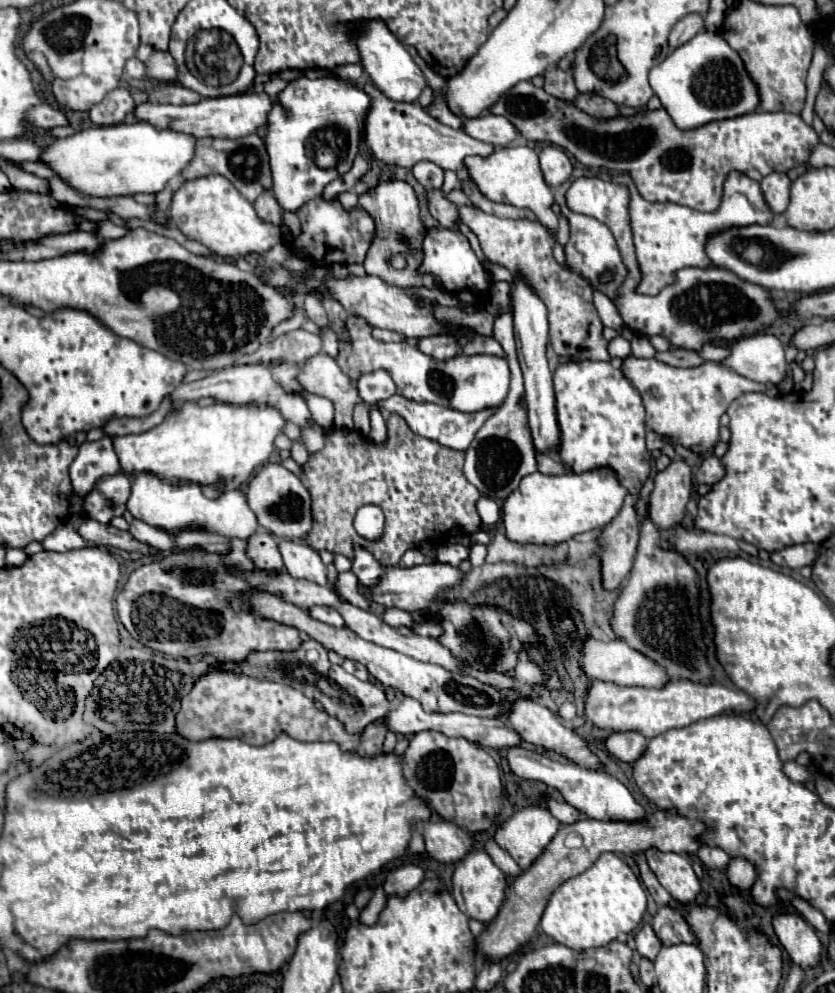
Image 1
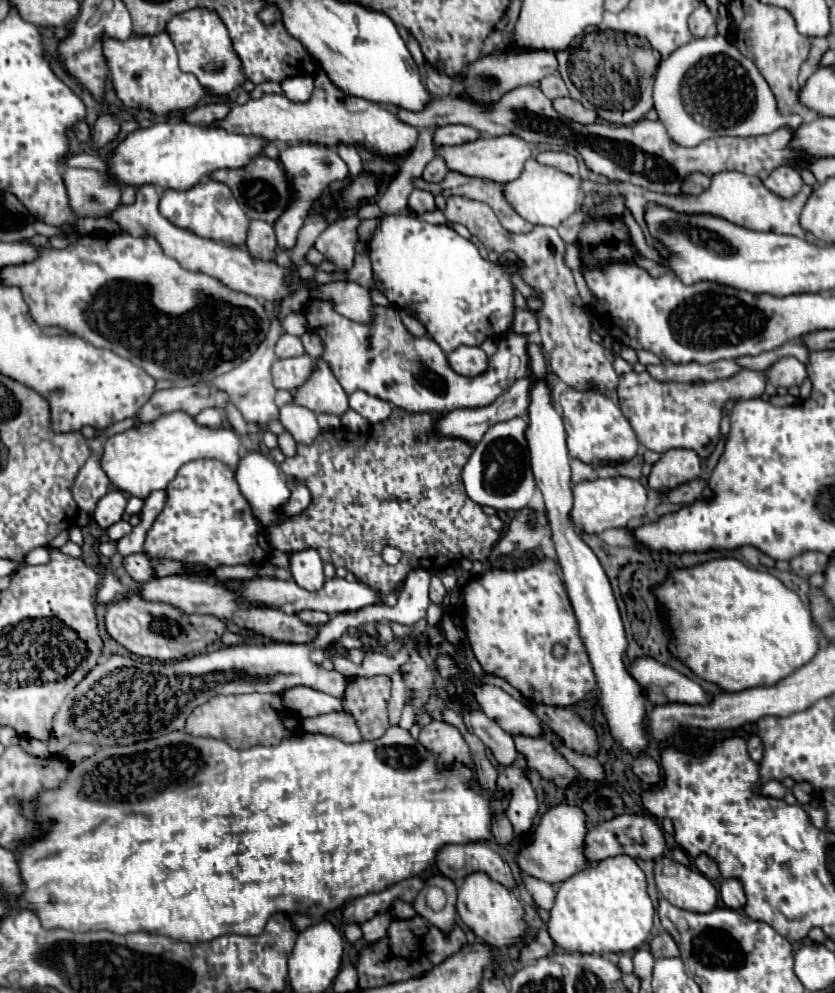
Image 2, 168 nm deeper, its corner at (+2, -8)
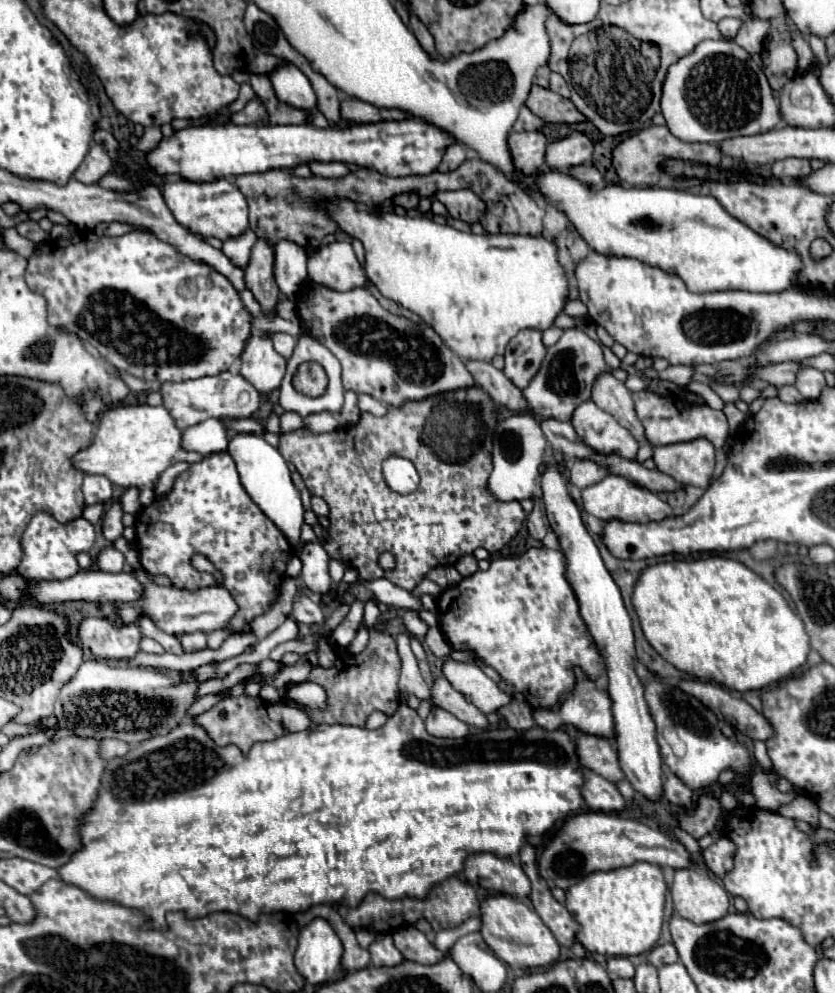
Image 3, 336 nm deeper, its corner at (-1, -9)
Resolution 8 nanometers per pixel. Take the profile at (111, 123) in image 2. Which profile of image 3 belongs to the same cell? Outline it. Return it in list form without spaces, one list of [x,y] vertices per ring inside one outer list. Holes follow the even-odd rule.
[[[93,143],[87,151],[87,157],[75,171],[75,179],[81,183],[97,183],[105,173],[109,173],[109,169],[111,157],[107,157],[107,151],[99,143]]]

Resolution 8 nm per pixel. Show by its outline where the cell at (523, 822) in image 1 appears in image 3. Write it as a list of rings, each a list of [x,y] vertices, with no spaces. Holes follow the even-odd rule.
[[[599,811],[577,813],[569,817],[545,845],[537,865],[539,875],[547,881],[547,885],[569,889],[593,871],[611,871],[617,867],[633,865],[637,861],[649,861],[671,869],[691,867],[689,853],[679,841],[673,841],[665,833],[655,831],[639,821]]]

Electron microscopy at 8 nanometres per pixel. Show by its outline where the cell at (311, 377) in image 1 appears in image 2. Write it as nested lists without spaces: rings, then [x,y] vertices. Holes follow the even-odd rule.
[[[308,354],[296,358],[276,358],[272,364],[272,382],[282,390],[296,390],[312,372],[314,358]]]

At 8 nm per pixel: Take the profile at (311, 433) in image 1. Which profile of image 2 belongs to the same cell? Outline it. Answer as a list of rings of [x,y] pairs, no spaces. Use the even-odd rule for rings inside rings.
[[[286,404],[280,408],[280,422],[298,444],[312,444],[312,440],[320,434],[316,414],[296,404]]]

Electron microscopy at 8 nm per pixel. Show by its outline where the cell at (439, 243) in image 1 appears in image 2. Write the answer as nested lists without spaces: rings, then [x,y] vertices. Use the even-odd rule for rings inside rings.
[[[388,214],[380,220],[368,242],[368,256],[374,272],[374,286],[390,302],[400,304],[416,312],[416,318],[424,324],[428,334],[450,354],[458,346],[480,346],[486,338],[498,340],[510,330],[514,320],[514,284],[512,274],[520,274],[520,258],[514,252],[504,252],[498,262],[484,258],[478,248],[454,232],[450,226],[434,226],[408,214]]]

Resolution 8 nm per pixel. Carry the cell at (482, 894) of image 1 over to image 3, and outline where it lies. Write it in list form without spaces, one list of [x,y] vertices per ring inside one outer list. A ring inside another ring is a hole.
[[[491,895],[481,901],[481,937],[487,947],[511,967],[541,967],[557,961],[559,943],[543,925],[535,909],[509,895]]]

